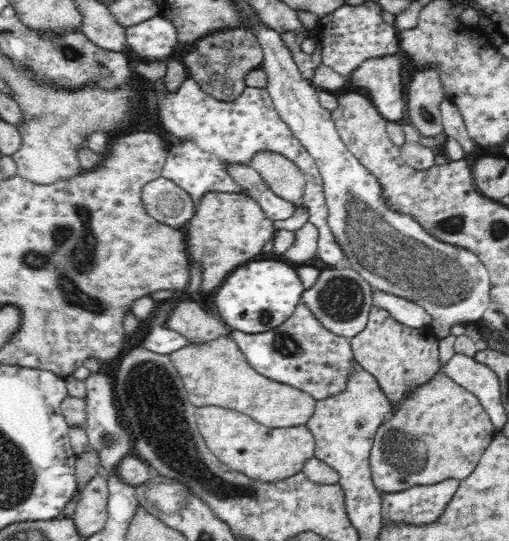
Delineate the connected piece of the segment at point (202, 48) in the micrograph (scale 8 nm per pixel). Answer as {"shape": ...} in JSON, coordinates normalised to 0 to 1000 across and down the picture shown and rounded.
{"shape":[[[493,54],[426,57],[426,61],[395,68],[383,83],[387,83],[383,94],[363,105],[363,128],[371,135],[371,146],[387,150],[387,157],[395,157],[403,165],[403,172],[418,176],[430,187],[466,183],[473,176],[473,168],[485,161],[477,153],[477,142],[489,131],[509,128],[521,109],[517,87]]]}

